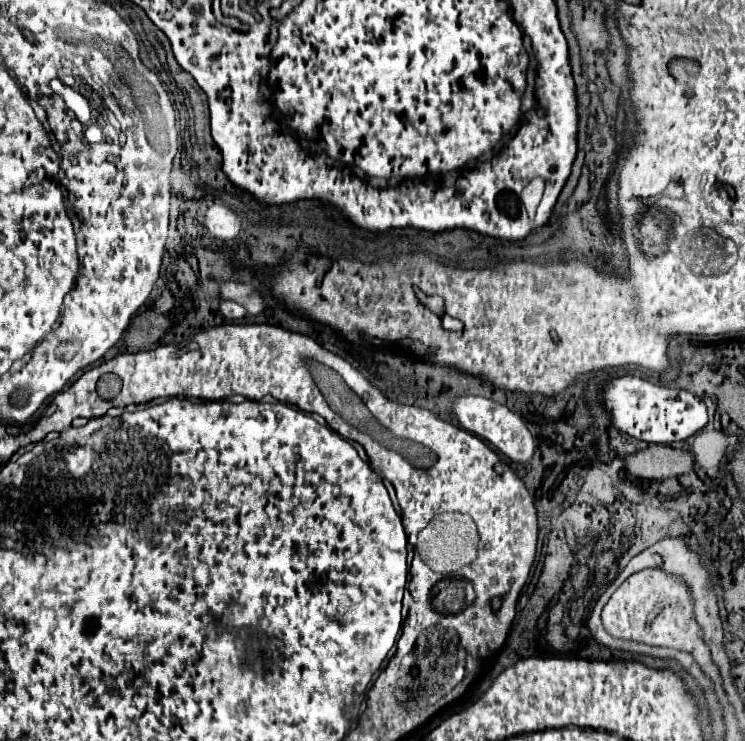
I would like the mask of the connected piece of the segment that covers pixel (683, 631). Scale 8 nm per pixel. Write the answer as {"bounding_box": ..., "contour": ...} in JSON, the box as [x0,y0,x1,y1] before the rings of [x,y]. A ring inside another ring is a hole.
{"bounding_box":[602,569,722,683],"contour":[[[644,569],[628,577],[610,597],[602,611],[602,623],[610,635],[620,639],[634,639],[648,645],[684,649],[694,655],[694,659],[704,667],[714,683],[722,683],[720,671],[712,661],[710,647],[704,643],[702,627],[694,617],[692,589],[678,575],[670,575],[662,569]]]}

